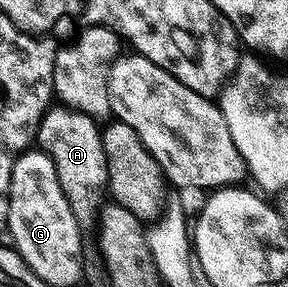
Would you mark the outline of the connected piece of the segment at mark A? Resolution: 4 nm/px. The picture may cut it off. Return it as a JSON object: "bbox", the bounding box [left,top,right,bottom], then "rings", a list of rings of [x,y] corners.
{"bbox":[35,103,108,227],"rings":[[[63,103],[53,104],[44,112],[36,132],[35,144],[54,163],[62,195],[66,195],[70,211],[74,211],[77,221],[84,227],[97,220],[108,193],[106,151],[102,151],[101,132],[101,126],[93,118],[76,109],[69,109]]]}

